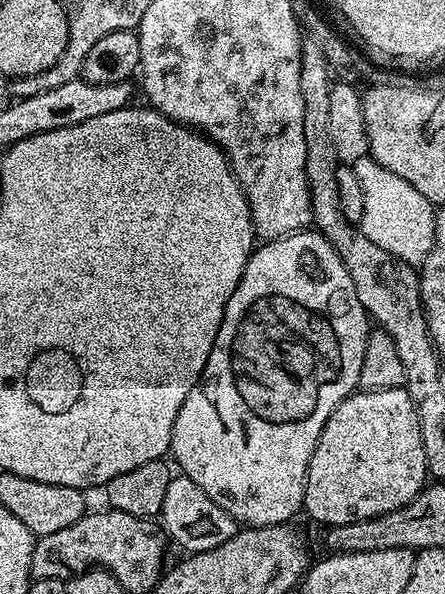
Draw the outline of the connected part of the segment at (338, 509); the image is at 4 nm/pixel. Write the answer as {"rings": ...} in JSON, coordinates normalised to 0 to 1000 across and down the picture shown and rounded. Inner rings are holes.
{"rings":[[[908,652],[847,658],[802,655],[762,678],[724,722],[715,749],[697,769],[681,859],[688,867],[692,860],[706,879],[728,880],[730,889],[787,884],[903,857],[939,828],[953,825],[964,806],[944,704],[935,678],[917,667],[915,657]]]}

